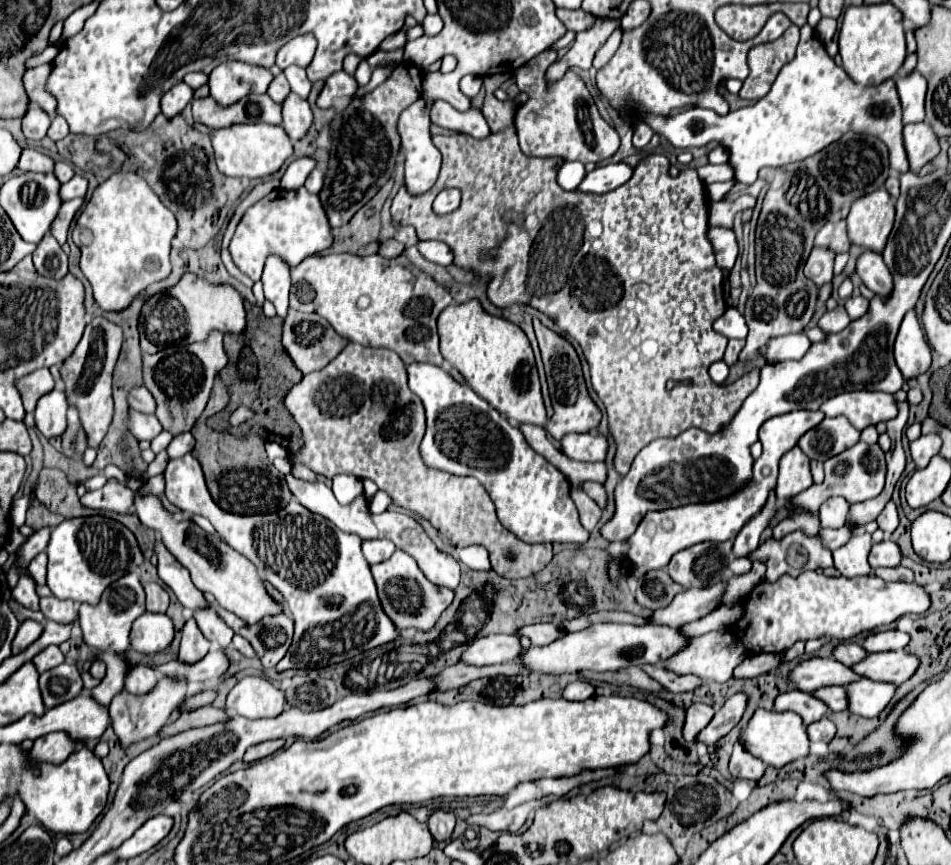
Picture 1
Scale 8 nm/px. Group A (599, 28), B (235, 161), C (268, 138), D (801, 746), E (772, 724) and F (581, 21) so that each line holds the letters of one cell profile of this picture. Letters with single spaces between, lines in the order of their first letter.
A
B C
D E
F

